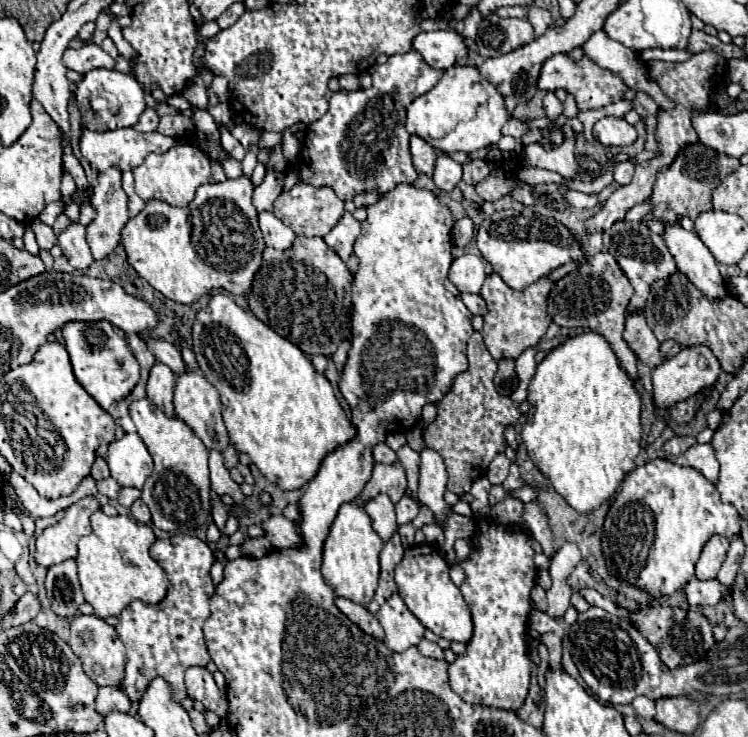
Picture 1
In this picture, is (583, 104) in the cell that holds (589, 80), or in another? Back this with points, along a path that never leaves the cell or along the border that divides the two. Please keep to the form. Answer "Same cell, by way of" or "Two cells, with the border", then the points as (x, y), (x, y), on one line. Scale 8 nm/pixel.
Same cell, by way of (596, 100), (584, 104)

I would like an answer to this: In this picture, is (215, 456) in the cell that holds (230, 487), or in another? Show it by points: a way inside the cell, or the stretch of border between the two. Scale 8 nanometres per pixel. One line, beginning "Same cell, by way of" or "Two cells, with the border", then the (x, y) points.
Same cell, by way of (221, 472)

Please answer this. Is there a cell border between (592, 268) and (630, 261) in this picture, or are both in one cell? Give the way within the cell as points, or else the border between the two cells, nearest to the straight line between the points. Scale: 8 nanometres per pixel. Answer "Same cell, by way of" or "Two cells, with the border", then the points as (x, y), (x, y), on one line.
Two cells, with the border (605, 251), (611, 252), (614, 255), (624, 274), (626, 274), (634, 287), (634, 295), (625, 311), (625, 318)

